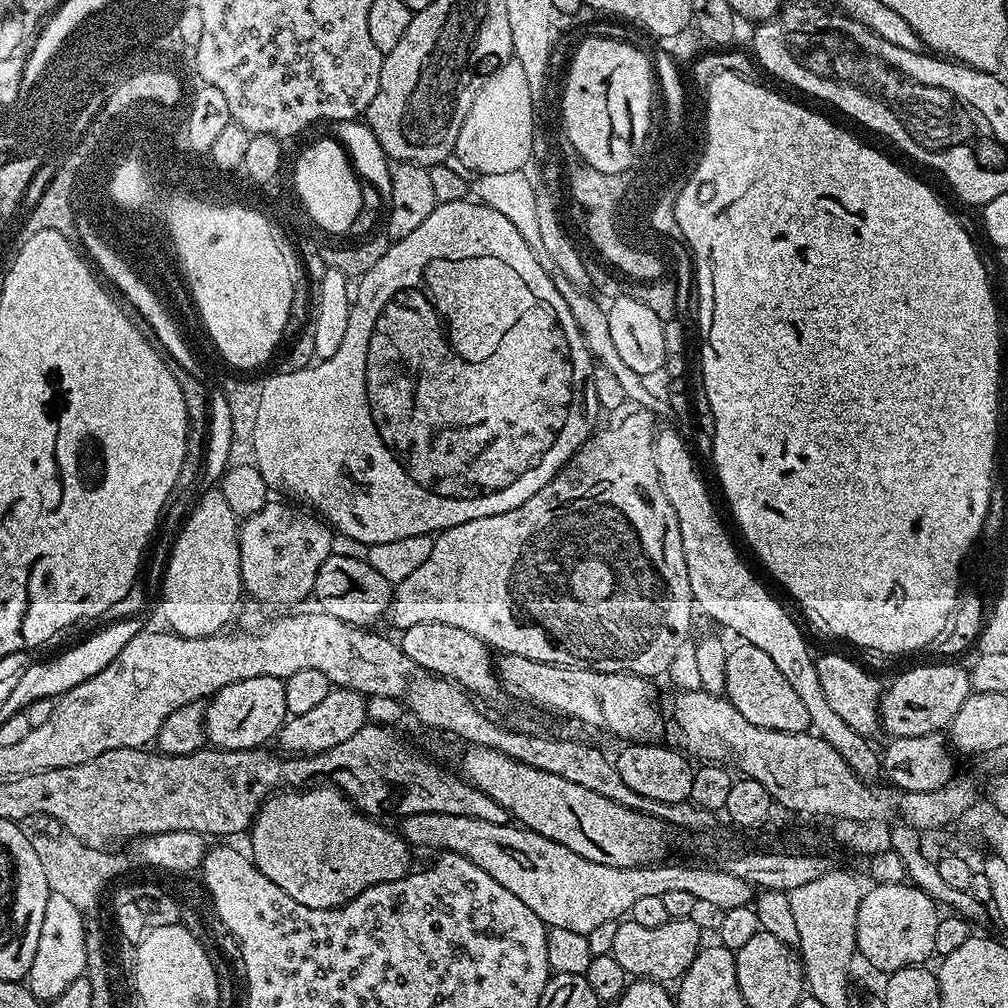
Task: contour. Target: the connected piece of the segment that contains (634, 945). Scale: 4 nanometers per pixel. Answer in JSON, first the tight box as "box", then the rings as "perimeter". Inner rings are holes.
{"box":[610,918,702,982],"perimeter":[[[631,918],[625,919],[616,925],[614,946],[610,955],[616,959],[618,966],[622,966],[622,970],[627,972],[629,977],[661,982],[679,981],[702,947],[700,928],[695,924],[696,922],[692,918],[668,919],[662,926],[649,930],[647,926],[638,926],[638,922],[634,922]]]}

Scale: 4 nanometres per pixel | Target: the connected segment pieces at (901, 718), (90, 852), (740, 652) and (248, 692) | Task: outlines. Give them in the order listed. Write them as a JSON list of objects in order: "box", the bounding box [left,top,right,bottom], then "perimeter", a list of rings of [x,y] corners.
[{"box":[880,662,972,737],"perimeter":[[[956,662],[936,663],[940,664],[908,668],[889,688],[887,685],[883,689],[880,718],[883,731],[888,731],[889,737],[925,736],[947,729],[958,710],[962,710],[962,702],[972,695],[972,678],[967,667],[952,664]]]},{"box":[17,814,122,916],"perimeter":[[[32,814],[17,821],[19,829],[31,836],[34,854],[45,871],[49,891],[65,895],[74,902],[78,910],[90,916],[100,902],[100,896],[106,884],[122,870],[121,860],[108,850],[90,847],[72,834],[56,818],[49,815]]]},{"box":[723,642,809,731],"perimeter":[[[743,642],[737,643],[737,645],[736,649],[733,647],[729,651],[726,658],[726,686],[723,691],[723,695],[734,706],[734,710],[738,710],[738,714],[742,714],[742,718],[746,718],[746,722],[750,722],[754,726],[762,726],[766,730],[809,731],[808,711],[806,706],[802,706],[802,698],[798,698],[794,686],[790,686],[790,682],[786,682],[782,670],[778,670],[778,666],[774,666],[770,654],[765,654],[758,646],[750,646]]]},{"box":[204,676,289,750],"perimeter":[[[273,676],[262,678],[246,678],[242,682],[234,682],[222,690],[218,690],[207,701],[204,709],[204,734],[211,747],[221,750],[246,750],[267,745],[268,739],[275,737],[283,728],[289,717],[286,706],[286,686],[284,681]]]}]

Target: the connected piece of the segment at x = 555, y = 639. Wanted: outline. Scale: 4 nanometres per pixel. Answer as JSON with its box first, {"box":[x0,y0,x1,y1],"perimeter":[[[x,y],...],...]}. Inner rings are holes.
{"box":[386,411,694,678],"perimeter":[[[632,411],[634,412],[625,420],[620,420],[609,428],[601,427],[593,431],[587,442],[565,462],[556,477],[546,482],[546,486],[538,490],[534,498],[526,498],[522,506],[515,510],[506,510],[502,514],[474,518],[470,522],[462,522],[439,533],[433,539],[430,558],[426,558],[426,562],[422,562],[422,566],[418,566],[414,574],[402,578],[395,585],[386,620],[389,620],[396,630],[418,626],[422,622],[442,622],[446,626],[458,626],[458,630],[474,634],[474,638],[478,638],[497,653],[522,654],[522,658],[534,658],[534,662],[582,666],[599,672],[625,672],[649,678],[663,677],[670,662],[674,662],[676,655],[689,643],[688,631],[692,628],[694,601],[690,578],[686,574],[686,558],[682,554],[682,530],[678,530],[678,514],[674,514],[674,506],[670,506],[670,498],[666,498],[662,490],[654,456],[658,424],[652,421],[651,411]]]}

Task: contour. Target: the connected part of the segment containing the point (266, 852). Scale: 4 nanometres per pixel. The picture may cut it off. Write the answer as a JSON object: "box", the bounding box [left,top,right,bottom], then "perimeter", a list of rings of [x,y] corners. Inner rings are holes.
{"box":[250,786,413,908],"perimeter":[[[313,786],[303,790],[281,790],[265,800],[264,805],[260,808],[260,813],[252,822],[250,829],[250,837],[252,836],[250,859],[258,870],[262,870],[262,874],[266,874],[266,878],[270,878],[270,882],[274,882],[274,886],[282,886],[282,890],[286,890],[286,894],[290,894],[290,898],[294,898],[294,902],[302,902],[302,906],[310,906],[311,908],[341,908],[343,904],[348,903],[358,894],[362,894],[362,890],[382,882],[400,880],[403,876],[408,875],[413,867],[413,849],[404,841],[404,837],[400,835],[399,831],[392,829],[391,832],[386,825],[380,823],[384,822],[361,812],[343,792],[331,786]]]}

